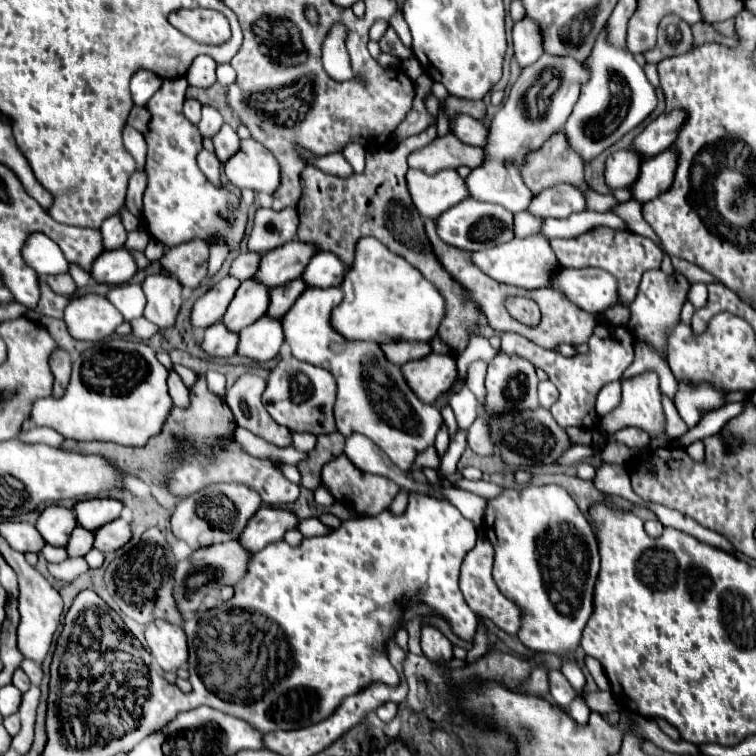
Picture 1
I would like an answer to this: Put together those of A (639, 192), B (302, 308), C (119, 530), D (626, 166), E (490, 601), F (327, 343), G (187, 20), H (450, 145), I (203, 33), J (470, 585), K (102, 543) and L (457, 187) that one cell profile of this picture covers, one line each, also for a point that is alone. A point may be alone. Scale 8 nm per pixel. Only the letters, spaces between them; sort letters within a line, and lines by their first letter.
A
B F
C K
D
E J
G I
H
L

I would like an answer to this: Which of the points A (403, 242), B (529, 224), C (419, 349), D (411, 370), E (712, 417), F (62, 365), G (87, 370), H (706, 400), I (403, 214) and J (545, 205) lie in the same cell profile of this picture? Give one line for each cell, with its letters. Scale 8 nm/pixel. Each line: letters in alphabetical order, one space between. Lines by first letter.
A I
B
C
D
E
F
G
H
J

